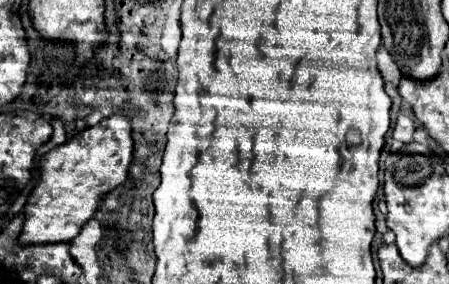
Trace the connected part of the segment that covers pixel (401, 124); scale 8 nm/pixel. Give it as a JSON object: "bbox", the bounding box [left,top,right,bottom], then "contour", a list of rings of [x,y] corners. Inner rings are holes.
{"bbox":[393,116,415,144],"contour":[[[397,116],[397,120],[395,120],[395,130],[393,130],[393,138],[397,140],[397,142],[403,142],[403,144],[409,144],[409,142],[413,142],[413,134],[415,134],[415,124],[413,124],[413,120],[411,118],[407,118],[407,116]]]}

